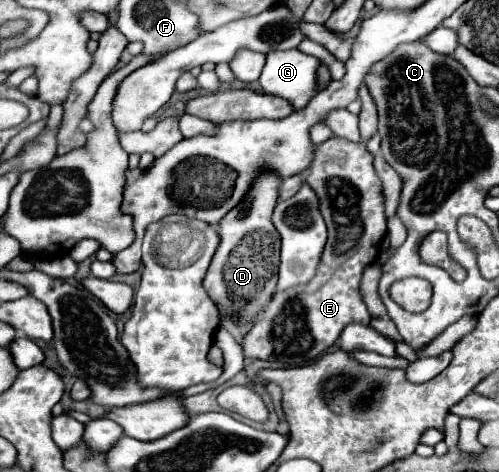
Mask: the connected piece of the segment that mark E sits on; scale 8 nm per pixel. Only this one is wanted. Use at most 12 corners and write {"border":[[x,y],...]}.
{"border":[[330,138],[306,182],[328,242],[276,294],[244,356],[308,364],[370,314],[358,286],[386,236],[364,142]]}

